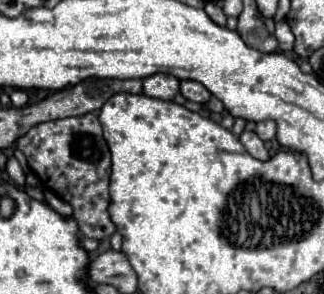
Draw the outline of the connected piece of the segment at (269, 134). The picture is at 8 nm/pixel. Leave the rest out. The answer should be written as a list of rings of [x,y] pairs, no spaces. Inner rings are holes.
[[[271,119],[257,123],[257,129],[255,129],[255,133],[257,133],[263,141],[273,139],[273,137],[275,137],[275,131],[277,131],[277,125],[275,125],[275,121],[271,121]]]

